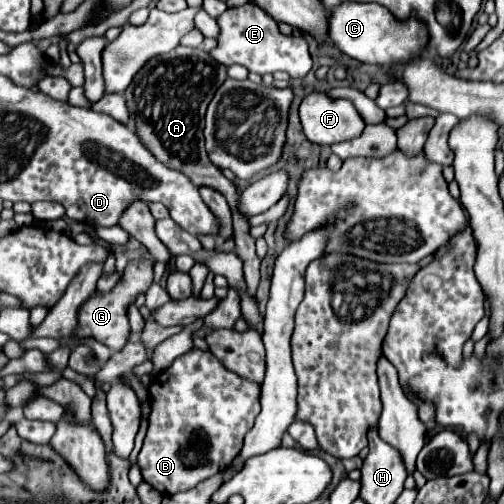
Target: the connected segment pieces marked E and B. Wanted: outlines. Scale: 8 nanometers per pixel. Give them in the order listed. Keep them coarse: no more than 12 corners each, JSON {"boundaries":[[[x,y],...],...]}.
{"boundaries":[[[255,3],[227,9],[211,57],[305,77],[307,41]],[[191,349],[149,383],[139,453],[163,495],[223,471],[259,385]]]}

